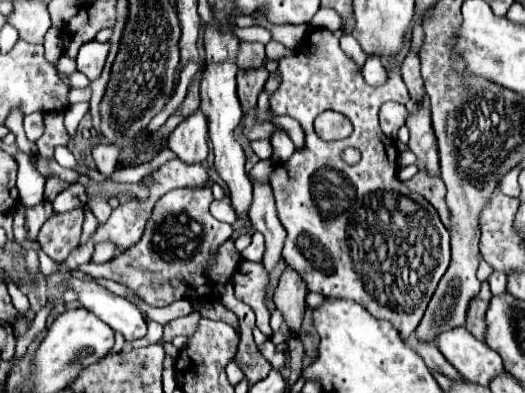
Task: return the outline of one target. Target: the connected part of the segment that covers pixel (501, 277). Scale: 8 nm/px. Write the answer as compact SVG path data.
M494 272L494 274L488 278L488 284L490 284L492 296L502 296L502 294L506 294L506 274Z

